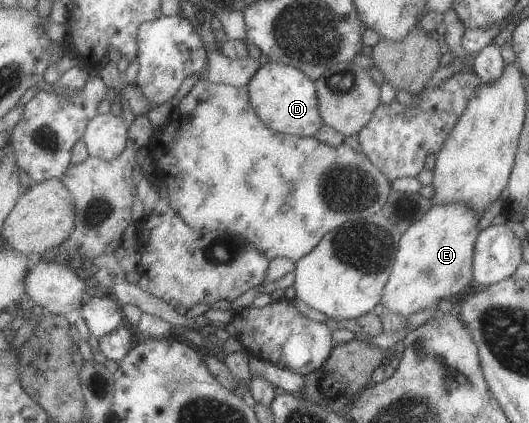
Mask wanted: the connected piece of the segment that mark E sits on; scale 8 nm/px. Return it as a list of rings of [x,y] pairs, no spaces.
[[[465,203],[432,204],[425,217],[412,223],[400,236],[393,269],[380,301],[384,309],[408,317],[443,299],[456,300],[469,290],[479,220],[479,215]]]

